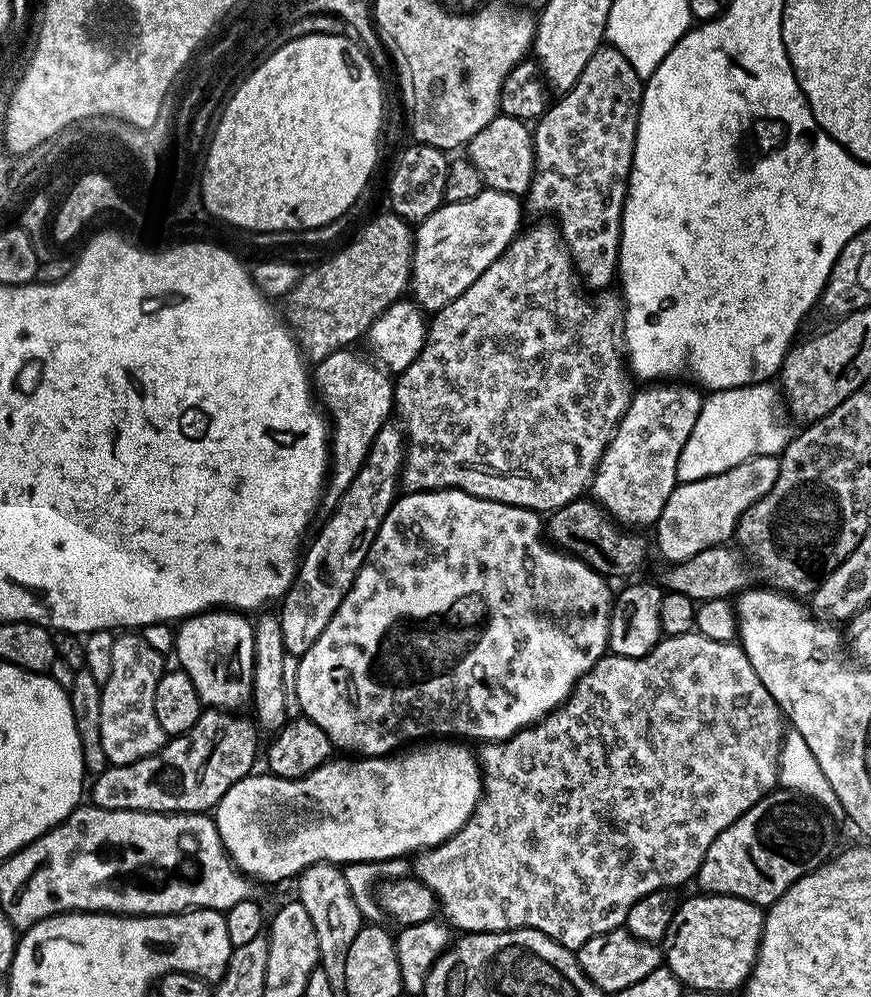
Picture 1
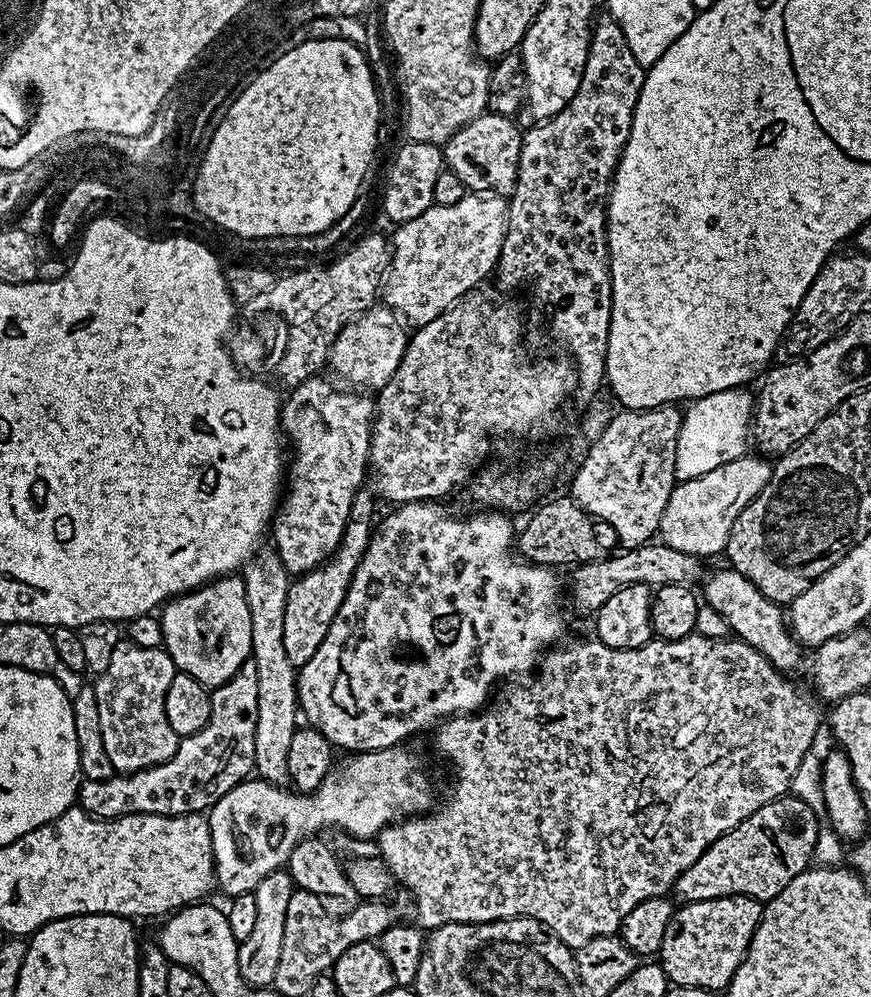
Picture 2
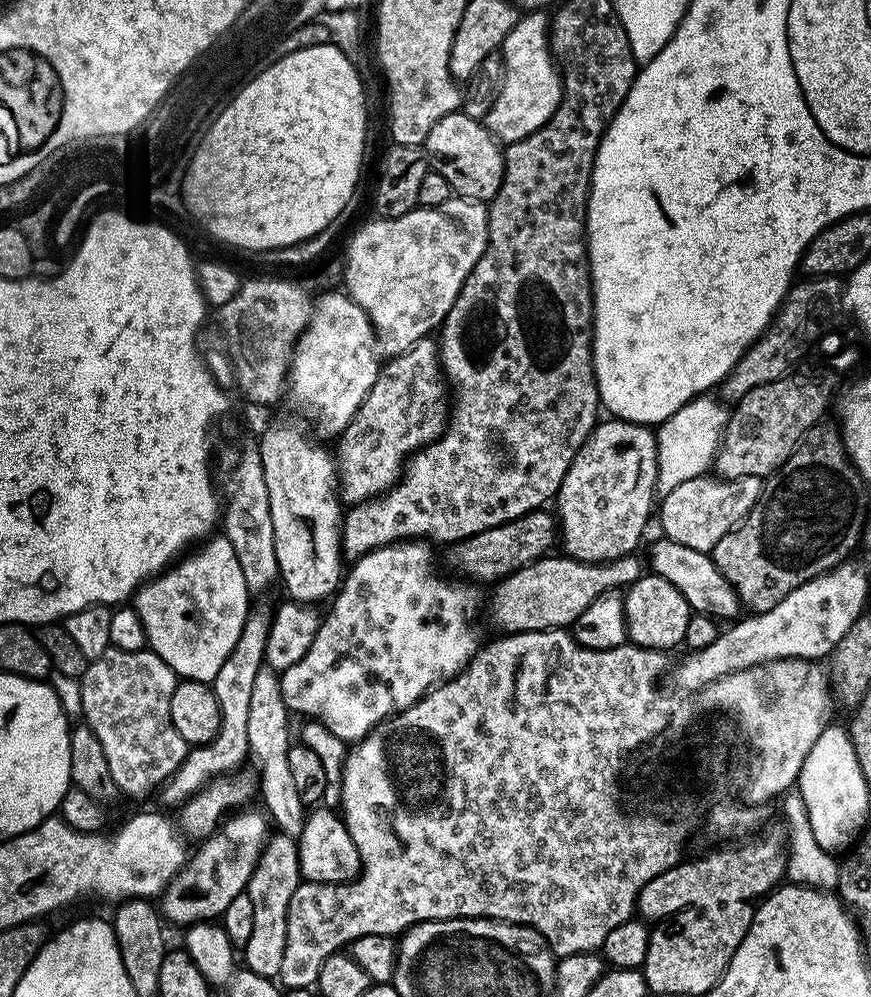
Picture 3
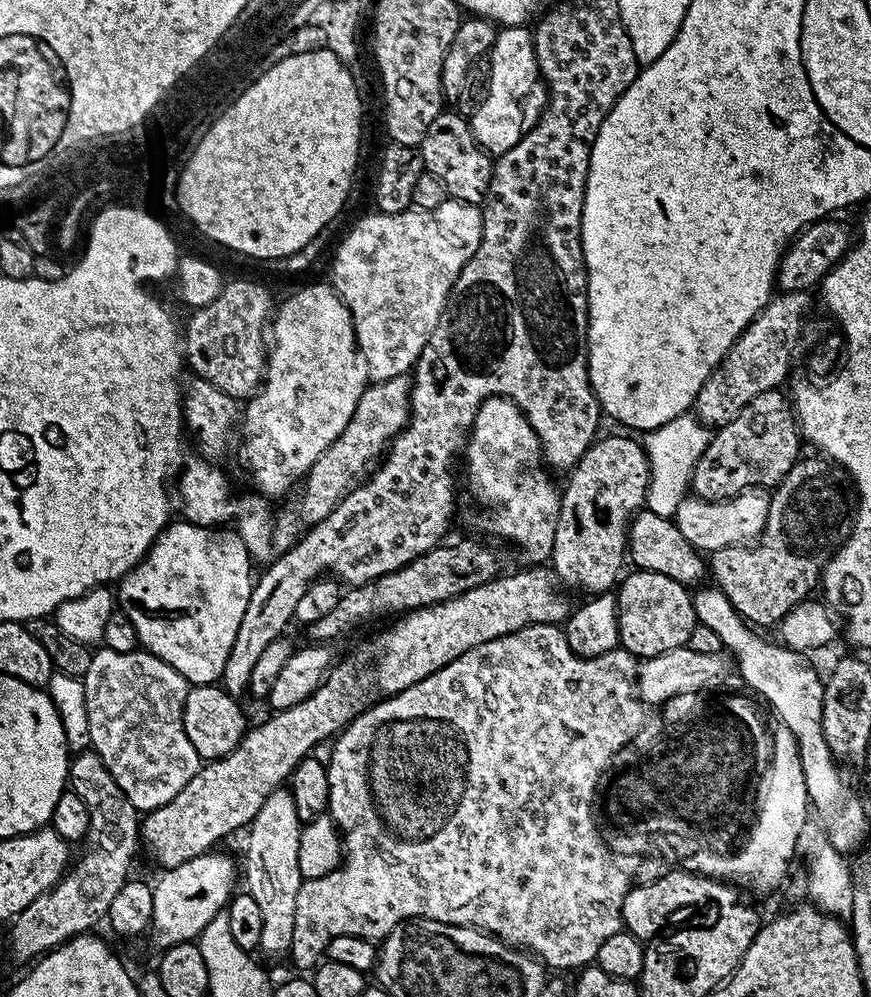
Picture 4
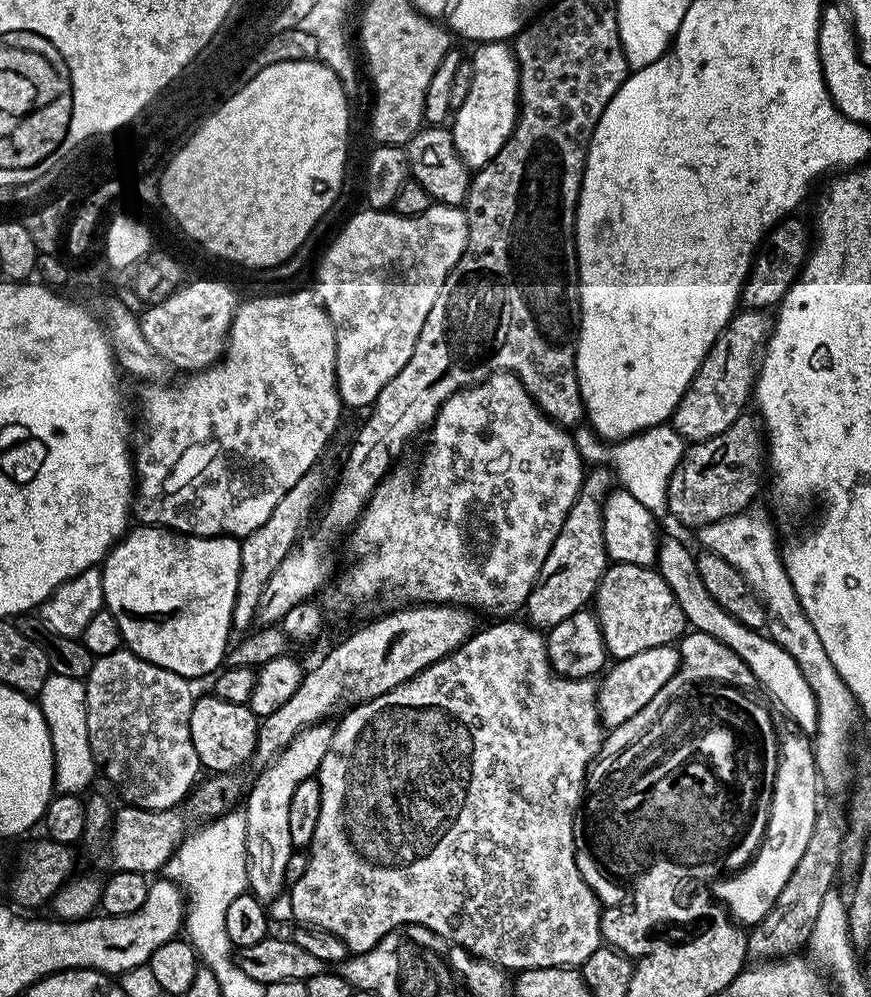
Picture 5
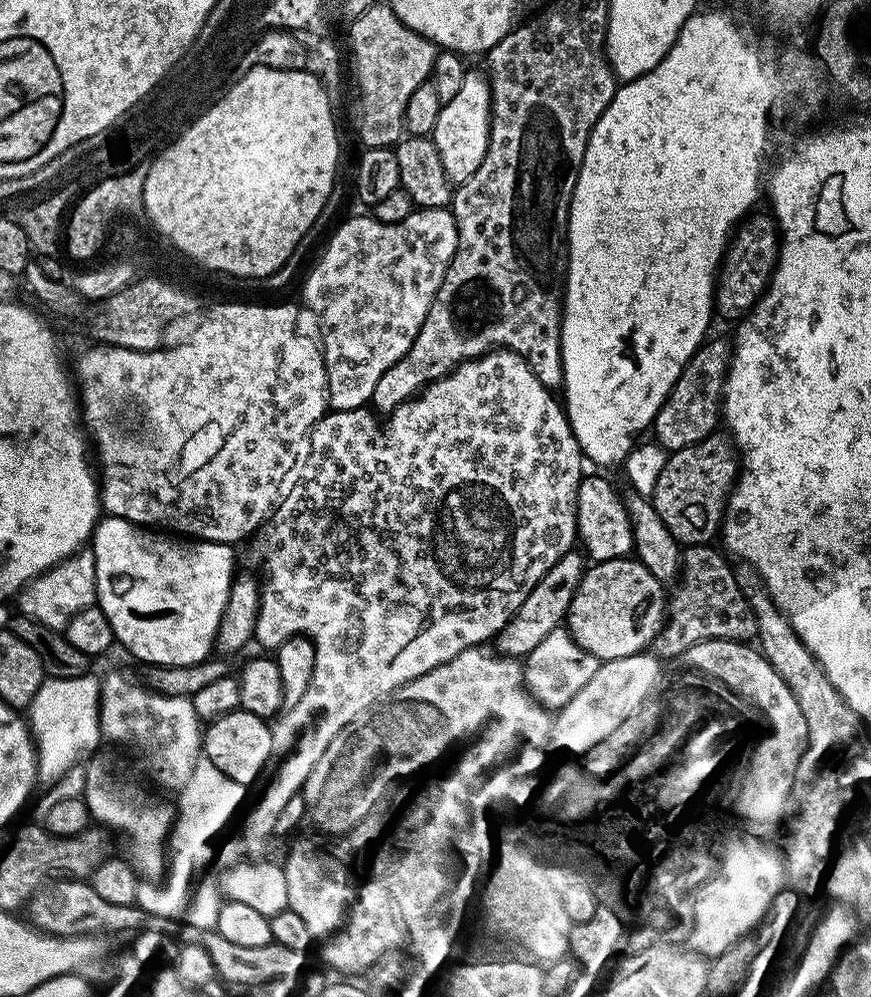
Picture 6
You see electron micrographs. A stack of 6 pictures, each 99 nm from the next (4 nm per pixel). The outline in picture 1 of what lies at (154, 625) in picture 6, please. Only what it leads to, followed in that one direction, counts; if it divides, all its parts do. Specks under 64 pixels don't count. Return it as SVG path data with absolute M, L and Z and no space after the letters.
M209 610L207 612L201 612L197 615L187 617L175 629L176 633L176 647L174 649L174 656L180 659L179 667L190 678L190 682L194 682L194 690L198 690L200 695L200 703L204 706L211 706L216 710L236 710L239 709L239 704L247 705L252 698L252 668L256 664L254 662L254 624L251 619L247 620L247 615L241 614L236 610Z

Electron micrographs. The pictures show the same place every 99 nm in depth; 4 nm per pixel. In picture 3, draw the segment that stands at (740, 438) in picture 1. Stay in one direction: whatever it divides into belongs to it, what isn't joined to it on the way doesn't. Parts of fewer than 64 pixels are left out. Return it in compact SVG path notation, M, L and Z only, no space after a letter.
M708 394L696 397L659 425L656 432L656 487L661 493L703 476L713 467L730 412L727 407L723 408L725 405L719 399L712 398Z

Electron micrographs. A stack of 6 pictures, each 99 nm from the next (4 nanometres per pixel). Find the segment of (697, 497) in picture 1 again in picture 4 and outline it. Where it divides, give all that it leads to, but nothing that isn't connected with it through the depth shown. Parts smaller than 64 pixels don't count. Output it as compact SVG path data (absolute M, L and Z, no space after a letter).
M757 486L747 488L728 500L685 498L676 510L674 523L682 538L686 538L686 542L690 542L693 548L704 554L711 554L719 548L731 548L759 537L768 517L769 495L769 489Z

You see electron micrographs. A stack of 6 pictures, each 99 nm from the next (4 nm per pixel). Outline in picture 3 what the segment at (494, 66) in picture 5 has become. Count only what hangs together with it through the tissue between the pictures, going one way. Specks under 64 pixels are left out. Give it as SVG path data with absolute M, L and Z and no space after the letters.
M532 10L521 15L514 30L510 30L504 39L502 55L506 75L496 103L487 114L486 123L493 136L505 145L517 144L543 128L564 97L562 72L550 43L550 16L546 13L544 10Z

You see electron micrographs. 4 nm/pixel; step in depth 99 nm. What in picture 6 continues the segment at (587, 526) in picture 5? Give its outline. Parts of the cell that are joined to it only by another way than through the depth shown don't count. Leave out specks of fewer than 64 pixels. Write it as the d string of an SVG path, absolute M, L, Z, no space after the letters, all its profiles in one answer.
M573 550L558 558L558 562L554 562L550 570L546 570L538 586L530 590L526 602L522 602L522 606L513 614L507 626L495 636L495 647L505 656L523 658L530 654L530 650L534 650L534 646L538 646L538 642L542 642L542 638L546 638L546 634L550 634L550 630L561 627L565 623L568 607L578 590L580 579L584 577L585 567L585 557L579 551Z

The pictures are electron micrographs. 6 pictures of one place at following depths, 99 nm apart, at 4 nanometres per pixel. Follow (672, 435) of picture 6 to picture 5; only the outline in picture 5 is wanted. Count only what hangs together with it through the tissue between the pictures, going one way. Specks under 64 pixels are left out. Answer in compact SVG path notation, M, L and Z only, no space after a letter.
M750 308L737 311L731 322L718 334L714 346L710 346L708 357L698 366L690 386L682 394L678 406L670 417L670 426L689 445L700 444L704 440L722 434L745 411L744 403L749 403L753 393L758 371L758 357L768 339L770 331L770 316L767 311L759 308Z

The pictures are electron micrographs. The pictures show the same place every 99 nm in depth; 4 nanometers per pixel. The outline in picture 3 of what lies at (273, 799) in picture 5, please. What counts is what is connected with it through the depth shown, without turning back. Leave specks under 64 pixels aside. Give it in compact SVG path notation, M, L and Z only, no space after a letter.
M283 834L273 835L264 845L246 889L250 902L254 902L254 931L250 933L250 942L242 946L242 960L254 974L269 978L279 977L286 950L290 898L294 898L294 890L301 882L297 841Z

